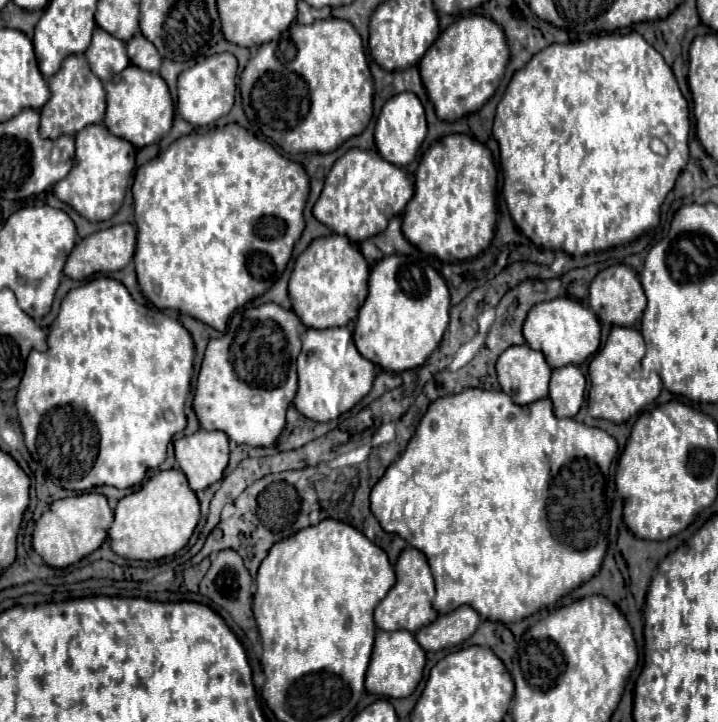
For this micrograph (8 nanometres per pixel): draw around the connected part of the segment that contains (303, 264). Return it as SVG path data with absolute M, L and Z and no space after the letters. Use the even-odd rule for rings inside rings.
M339 234L317 238L295 260L295 268L289 280L289 298L293 310L307 328L347 326L357 318L359 306L365 302L367 278L369 266L363 262L363 256L355 244Z

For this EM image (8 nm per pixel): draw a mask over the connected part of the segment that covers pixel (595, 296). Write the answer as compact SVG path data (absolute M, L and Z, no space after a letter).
M611 266L593 278L589 286L589 304L601 322L629 328L643 314L643 306L647 304L647 300L643 298L643 288L639 286L639 276L635 270L627 266Z

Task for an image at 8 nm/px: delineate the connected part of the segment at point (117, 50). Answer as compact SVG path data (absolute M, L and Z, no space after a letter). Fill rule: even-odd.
M97 28L93 32L93 40L85 52L85 58L87 58L93 74L101 82L109 80L111 76L119 74L123 68L129 66L125 44L101 28Z

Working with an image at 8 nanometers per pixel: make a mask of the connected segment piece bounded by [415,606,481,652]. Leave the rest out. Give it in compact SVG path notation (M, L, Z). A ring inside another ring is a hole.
M461 606L459 610L439 616L433 624L415 632L415 638L425 652L437 652L463 644L477 630L479 622L481 618L475 610L471 610L471 606Z

